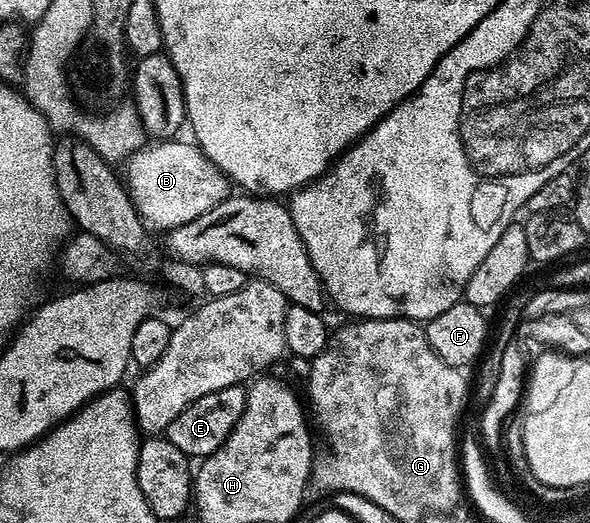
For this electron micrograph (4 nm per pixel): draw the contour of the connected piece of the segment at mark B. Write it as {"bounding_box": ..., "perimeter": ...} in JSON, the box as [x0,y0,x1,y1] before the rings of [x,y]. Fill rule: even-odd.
{"bounding_box":[122,141,230,233],"perimeter":[[[156,141],[151,144],[153,147],[145,145],[129,155],[123,164],[122,182],[128,188],[128,195],[136,206],[136,212],[149,228],[161,227],[161,232],[164,233],[173,231],[178,225],[186,225],[186,221],[194,221],[194,217],[202,217],[202,213],[210,213],[214,205],[230,195],[228,176],[222,174],[218,165],[214,165],[214,161],[210,161],[210,157],[206,157],[206,153],[202,153],[195,142],[180,142]]]}

